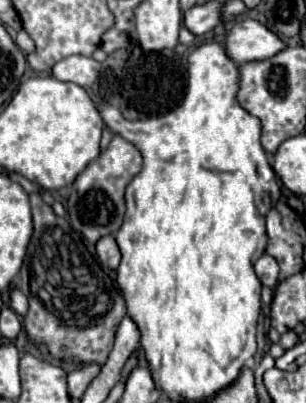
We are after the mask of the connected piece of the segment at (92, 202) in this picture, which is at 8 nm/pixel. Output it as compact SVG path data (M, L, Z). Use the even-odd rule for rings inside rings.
M113 136L107 150L101 152L97 160L93 160L73 182L71 196L67 200L67 212L71 226L81 232L89 242L97 242L107 234L115 234L123 222L125 186L133 180L133 176L141 170L141 154L139 150L121 136Z

